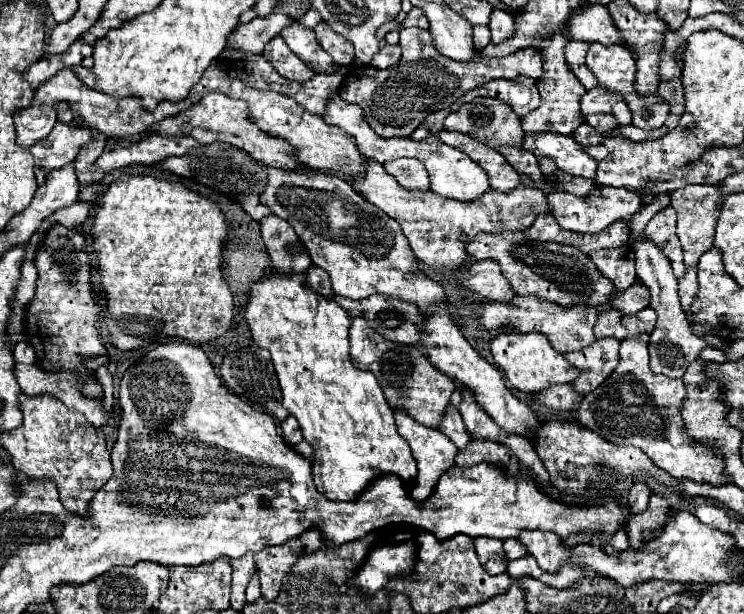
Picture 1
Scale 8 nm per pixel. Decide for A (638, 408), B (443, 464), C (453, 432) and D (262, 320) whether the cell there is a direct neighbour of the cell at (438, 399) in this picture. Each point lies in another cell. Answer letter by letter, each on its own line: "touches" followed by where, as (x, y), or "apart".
A: apart
B: touches (415, 419)
C: touches (443, 415)
D: touches (381, 390)

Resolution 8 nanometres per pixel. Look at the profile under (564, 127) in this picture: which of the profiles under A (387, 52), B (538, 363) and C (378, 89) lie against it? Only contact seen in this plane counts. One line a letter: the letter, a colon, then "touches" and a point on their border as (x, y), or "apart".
A: apart
B: apart
C: touches (543, 65)

